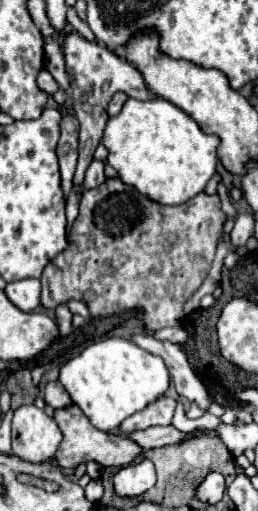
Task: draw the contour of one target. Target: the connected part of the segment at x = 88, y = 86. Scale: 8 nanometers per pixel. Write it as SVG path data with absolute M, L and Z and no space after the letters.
M68 34L64 38L64 58L66 58L66 70L72 78L72 100L74 100L74 116L80 122L80 134L78 134L78 166L74 174L74 186L82 186L84 172L94 160L94 150L102 140L104 126L108 122L108 102L116 92L124 92L136 100L150 100L152 92L144 84L144 76L138 72L136 66L132 66L128 60L112 54L110 50L98 46L96 42L84 40L80 34Z

